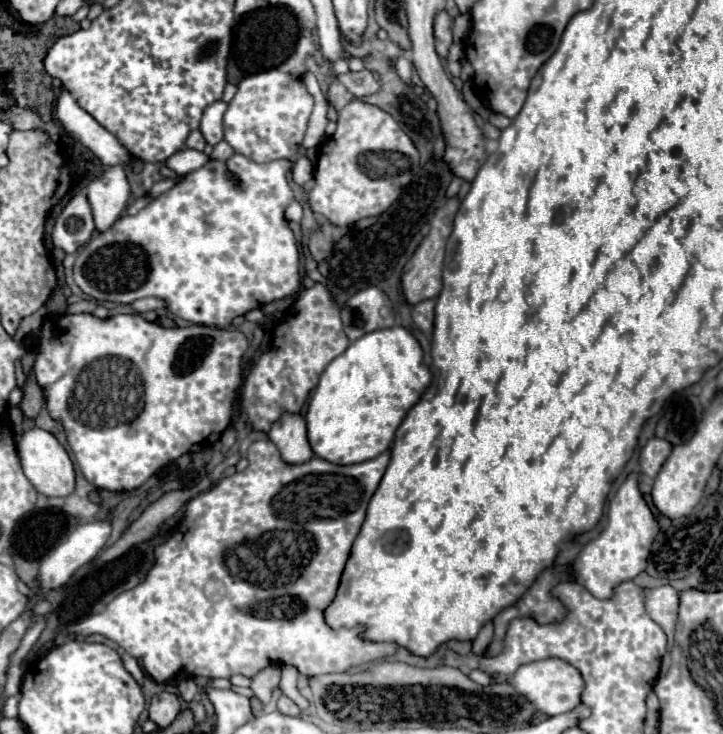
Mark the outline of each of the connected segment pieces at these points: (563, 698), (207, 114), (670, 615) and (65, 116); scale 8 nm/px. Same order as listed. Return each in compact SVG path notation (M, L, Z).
M546 658L546 660L522 664L522 668L518 668L512 674L510 684L514 686L514 690L520 696L530 700L530 704L534 704L536 710L546 716L564 714L564 712L574 710L580 704L580 692L584 688L584 680L582 680L580 672L574 666L570 666L568 662L558 660L558 658Z
M218 100L210 106L206 106L204 114L202 114L202 120L200 120L200 132L204 136L204 140L210 144L210 146L216 146L218 142L224 140L224 130L222 130L222 116L226 112L228 104Z
M658 586L658 588L642 588L646 612L648 616L660 624L660 628L668 636L668 648L674 640L674 626L678 616L678 592L672 586Z
M60 90L58 94L54 118L60 122L66 134L84 144L90 152L94 152L94 156L104 166L126 164L130 160L128 150L116 140L116 136L112 136L88 112L84 112L66 90Z

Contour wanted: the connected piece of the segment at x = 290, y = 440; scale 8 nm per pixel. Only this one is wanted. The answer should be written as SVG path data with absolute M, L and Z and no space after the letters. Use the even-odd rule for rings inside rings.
M284 414L268 432L268 438L280 450L284 464L304 464L314 458L306 438L306 422L302 416Z

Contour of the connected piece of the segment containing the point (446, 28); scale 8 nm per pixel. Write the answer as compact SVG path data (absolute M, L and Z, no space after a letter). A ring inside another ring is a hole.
M440 12L440 16L436 18L436 24L434 24L436 52L438 52L440 58L446 58L446 56L448 56L448 48L450 48L450 44L452 44L450 22L452 22L452 18L448 16L448 12Z

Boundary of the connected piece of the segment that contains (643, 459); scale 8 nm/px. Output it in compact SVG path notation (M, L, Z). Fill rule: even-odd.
M650 438L646 446L640 450L640 472L644 476L656 478L662 464L666 462L668 454L672 450L672 444L664 438Z

